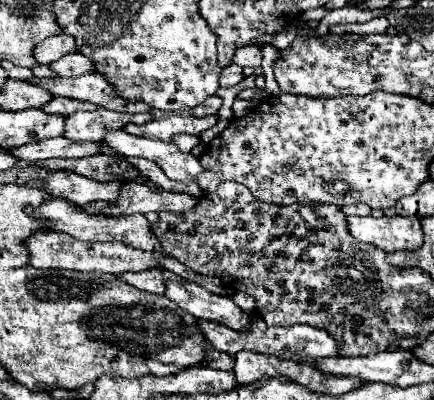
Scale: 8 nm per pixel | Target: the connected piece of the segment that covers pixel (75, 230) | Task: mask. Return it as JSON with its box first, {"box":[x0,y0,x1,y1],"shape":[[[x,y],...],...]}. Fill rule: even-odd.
{"box":[32,198,162,252],"shape":[[[48,198],[44,204],[40,204],[40,212],[32,212],[32,216],[44,216],[44,220],[48,218],[48,230],[54,232],[64,232],[76,240],[84,240],[84,242],[122,242],[126,246],[138,248],[138,250],[146,250],[146,252],[162,252],[160,242],[156,240],[154,232],[150,230],[148,220],[142,214],[132,214],[132,216],[94,216],[84,212],[80,206],[70,204],[66,200],[56,200],[56,198]]]}

